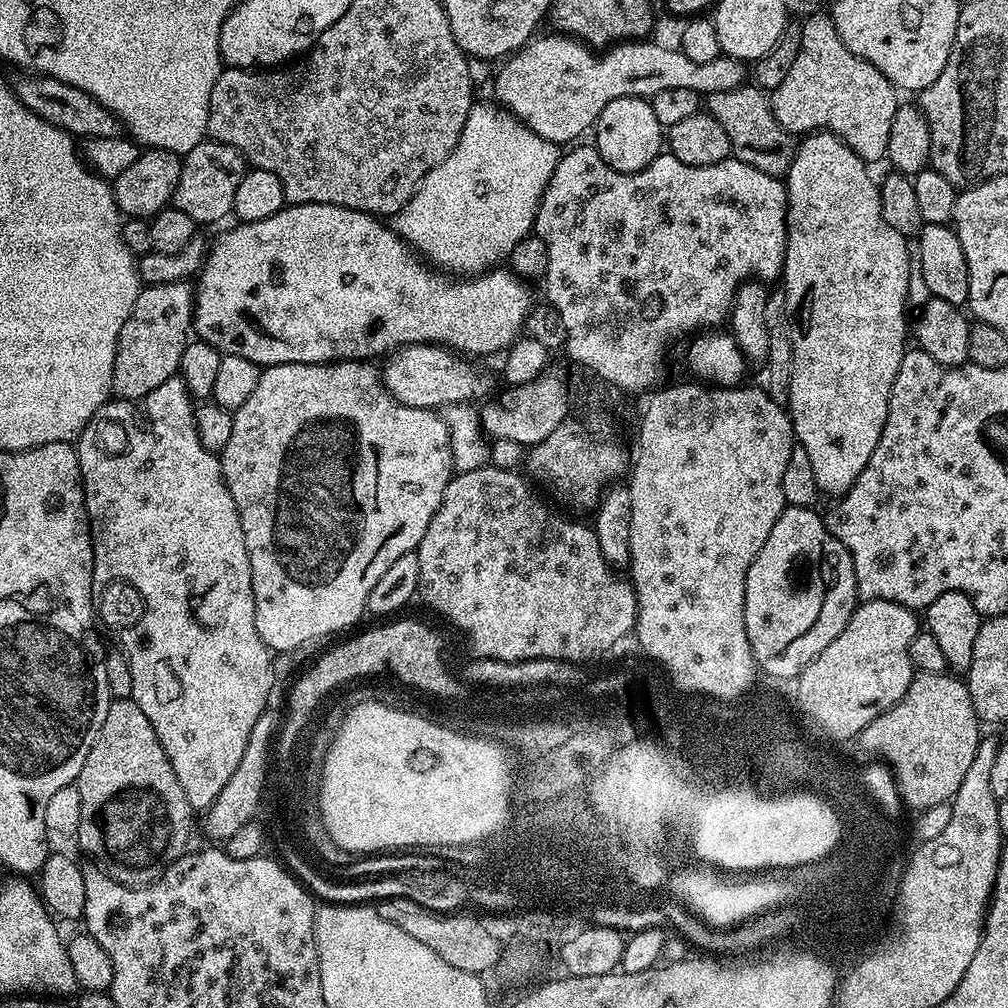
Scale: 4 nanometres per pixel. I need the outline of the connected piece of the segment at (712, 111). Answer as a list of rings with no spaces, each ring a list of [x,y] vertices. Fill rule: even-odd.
[[[755,86],[719,88],[716,92],[707,93],[706,111],[708,115],[715,118],[718,126],[722,126],[722,130],[726,130],[726,138],[730,138],[732,156],[735,159],[746,162],[746,166],[754,166],[754,170],[762,170],[762,174],[783,177],[787,173],[790,162],[796,153],[797,141],[794,139],[793,133],[780,127],[778,118],[774,118],[772,113],[769,97],[761,89]]]

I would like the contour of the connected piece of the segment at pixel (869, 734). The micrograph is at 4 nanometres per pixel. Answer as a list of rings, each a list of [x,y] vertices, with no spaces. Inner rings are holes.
[[[920,672],[913,675],[912,685],[906,690],[906,694],[894,705],[890,710],[886,710],[878,718],[874,718],[874,722],[870,722],[864,728],[862,733],[862,741],[872,752],[877,752],[879,759],[890,769],[896,778],[897,789],[900,792],[900,797],[903,803],[910,809],[923,810],[930,807],[938,806],[939,804],[947,804],[955,796],[958,786],[962,786],[962,778],[966,775],[966,770],[970,770],[970,762],[974,762],[974,754],[978,750],[982,739],[982,721],[976,717],[974,710],[974,702],[968,693],[968,685],[963,679],[957,678],[952,674],[945,674],[944,672]]]

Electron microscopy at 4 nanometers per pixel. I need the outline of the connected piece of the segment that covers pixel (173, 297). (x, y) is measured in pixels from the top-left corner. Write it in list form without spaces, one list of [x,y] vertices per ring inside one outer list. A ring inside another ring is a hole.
[[[187,279],[141,287],[138,302],[134,302],[134,310],[130,310],[130,318],[126,318],[116,343],[111,391],[119,399],[140,400],[146,394],[150,394],[150,390],[156,390],[158,386],[162,386],[162,382],[179,373],[182,350],[187,346],[194,328],[195,306],[196,293]]]

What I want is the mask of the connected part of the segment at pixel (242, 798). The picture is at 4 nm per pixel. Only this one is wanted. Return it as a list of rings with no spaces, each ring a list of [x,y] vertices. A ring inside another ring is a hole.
[[[266,710],[254,722],[254,730],[250,730],[250,738],[246,750],[242,754],[242,762],[238,762],[238,770],[222,786],[222,794],[214,798],[214,802],[203,813],[204,832],[209,836],[209,841],[223,842],[230,838],[242,826],[253,823],[256,811],[260,808],[260,799],[264,796],[264,783],[268,780],[268,747],[278,732],[278,716],[272,713],[272,710]],[[273,735],[273,736],[272,736]]]

